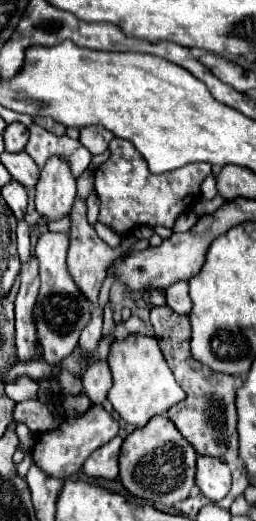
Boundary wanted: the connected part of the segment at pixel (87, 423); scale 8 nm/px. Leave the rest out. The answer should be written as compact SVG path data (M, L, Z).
M91 406L83 416L65 418L63 424L57 430L43 432L41 442L37 442L35 448L33 448L35 462L45 474L59 478L59 480L67 480L71 474L81 470L83 462L89 458L89 454L93 450L97 450L99 446L103 446L111 438L115 438L117 430L119 430L117 422L111 418L109 412L105 412L103 406Z

